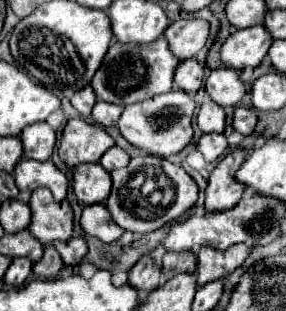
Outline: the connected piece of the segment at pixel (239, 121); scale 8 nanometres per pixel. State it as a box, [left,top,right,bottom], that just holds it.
[232,109,256,135]

